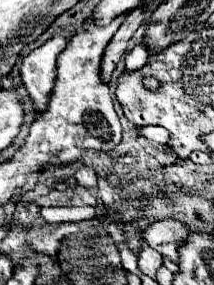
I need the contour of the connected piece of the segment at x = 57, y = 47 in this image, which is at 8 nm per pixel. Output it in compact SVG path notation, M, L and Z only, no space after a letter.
M58 29L54 37L50 37L42 47L34 49L22 59L20 73L34 101L36 111L42 109L42 105L46 105L46 93L50 93L54 85L56 57L64 47L66 47L66 35L64 35L64 29Z

